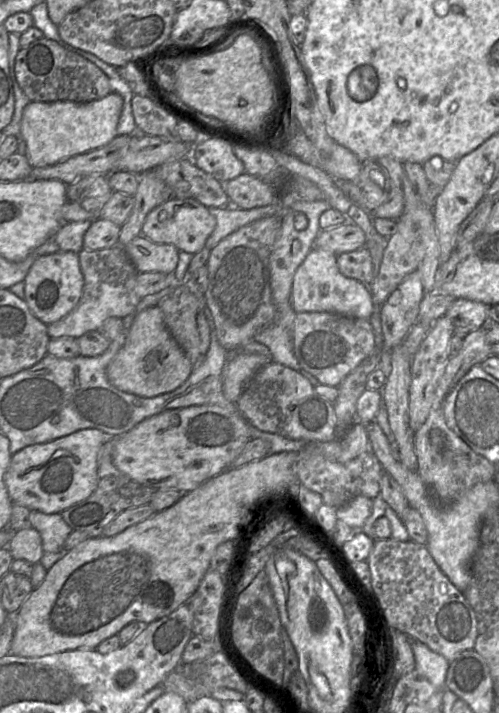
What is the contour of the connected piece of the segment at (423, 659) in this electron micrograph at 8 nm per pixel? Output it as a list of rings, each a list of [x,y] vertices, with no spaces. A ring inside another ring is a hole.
[[[412,640],[416,672],[434,687],[444,688],[449,662],[420,641]]]

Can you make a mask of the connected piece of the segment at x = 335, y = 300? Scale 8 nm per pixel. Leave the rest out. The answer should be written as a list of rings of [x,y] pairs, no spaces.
[[[314,247],[307,255],[305,261],[295,272],[291,290],[290,304],[296,313],[328,312],[368,320],[374,310],[374,304],[369,286],[344,276],[337,264],[337,255]]]

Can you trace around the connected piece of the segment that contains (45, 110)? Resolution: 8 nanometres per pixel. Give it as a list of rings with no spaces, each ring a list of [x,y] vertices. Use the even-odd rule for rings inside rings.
[[[111,92],[107,96],[89,101],[30,101],[24,108],[21,119],[21,135],[26,144],[26,157],[32,167],[57,164],[72,156],[82,154],[110,143],[117,136],[117,125],[123,107],[123,98]]]

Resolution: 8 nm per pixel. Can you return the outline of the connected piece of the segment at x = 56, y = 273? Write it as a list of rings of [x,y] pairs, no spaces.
[[[59,251],[39,257],[31,266],[24,283],[24,300],[30,311],[46,325],[59,321],[74,310],[82,296],[84,277],[80,268],[79,254]]]

